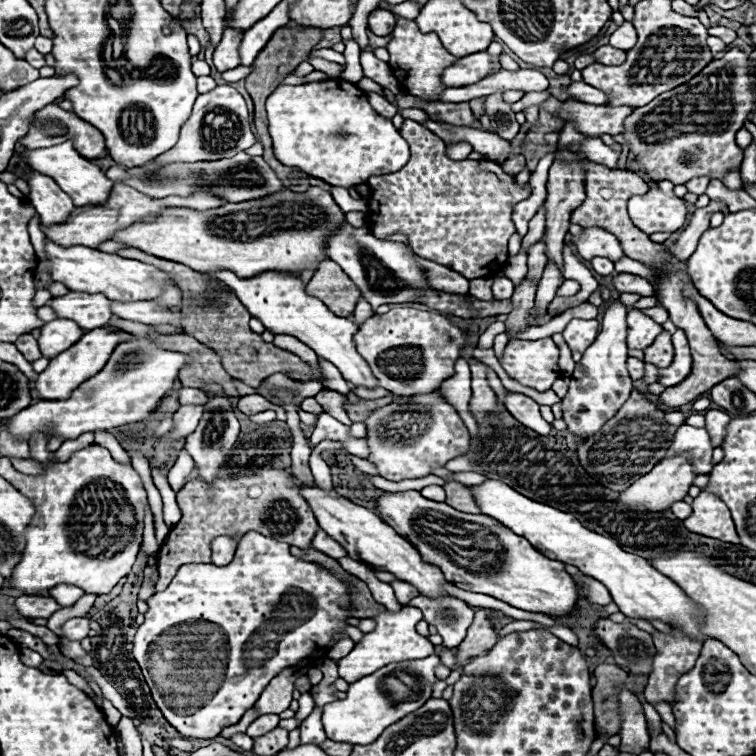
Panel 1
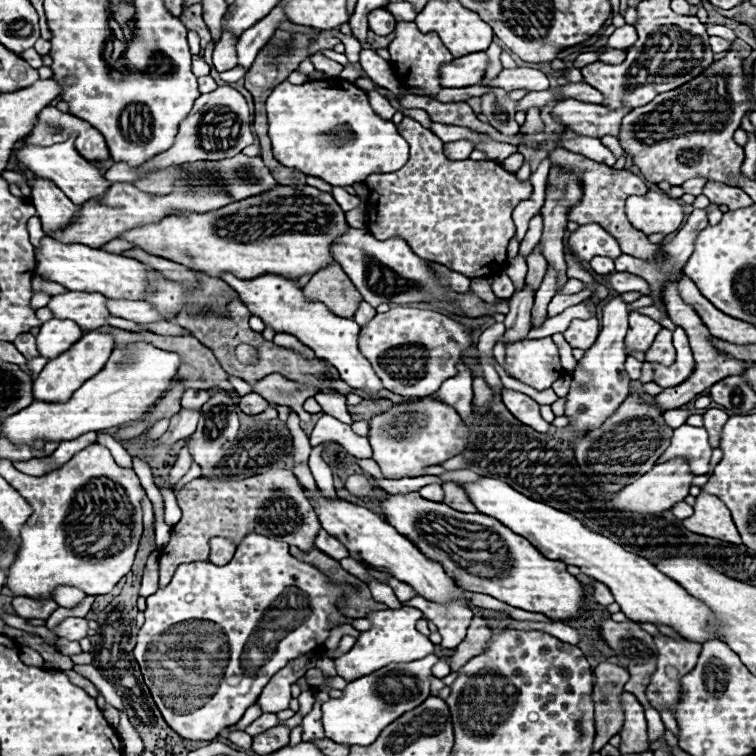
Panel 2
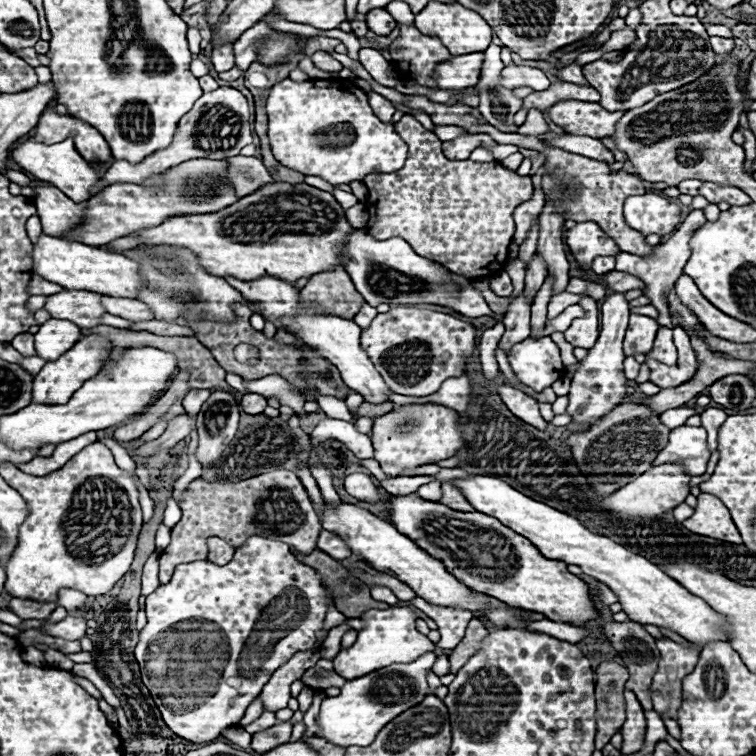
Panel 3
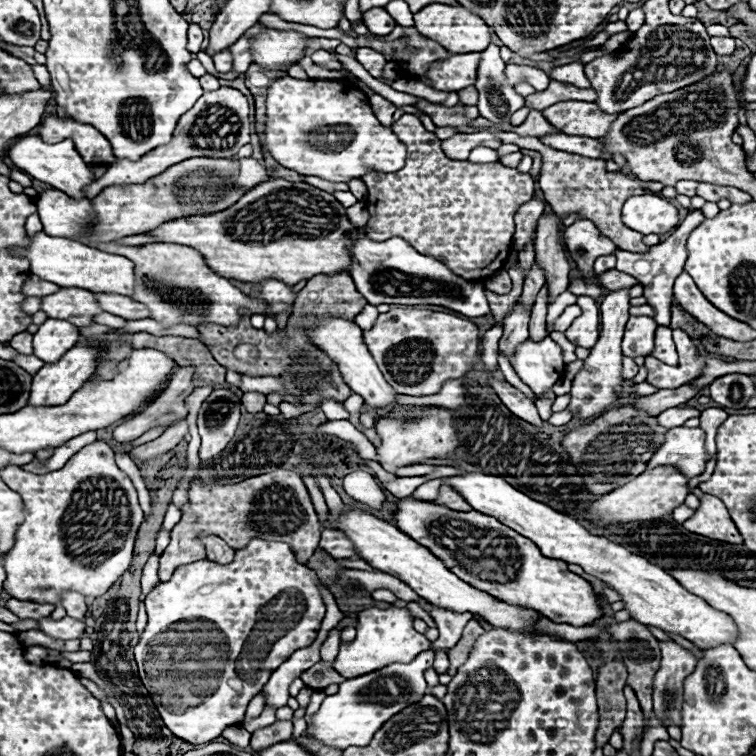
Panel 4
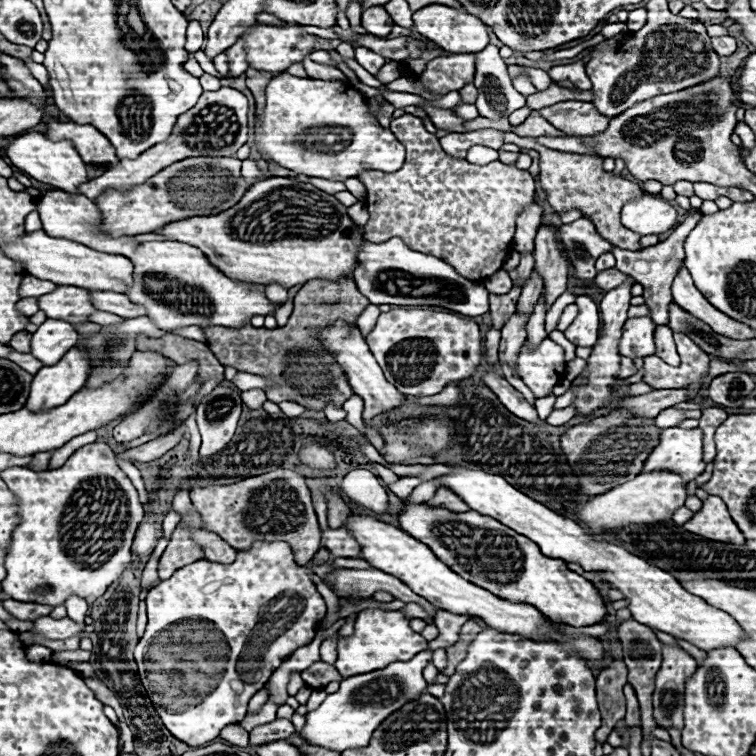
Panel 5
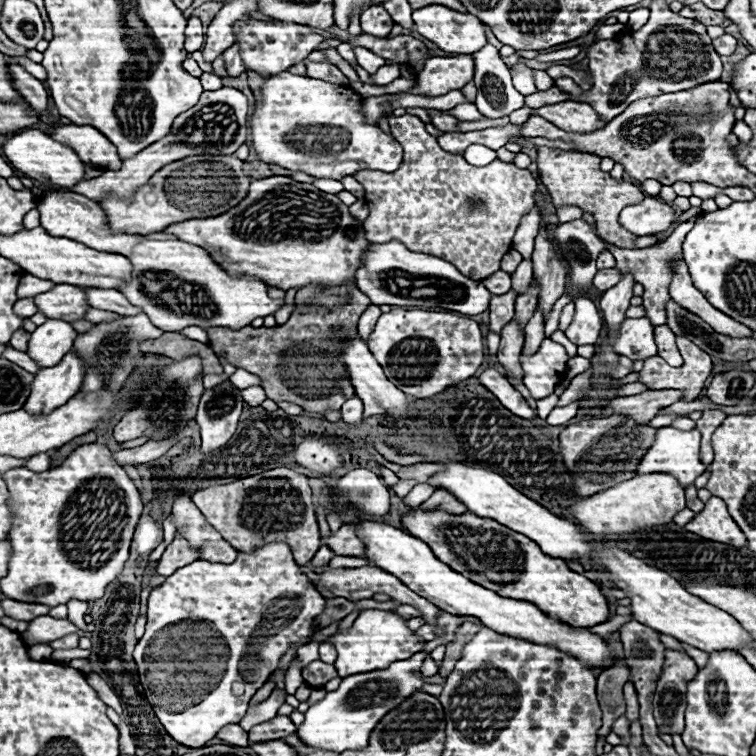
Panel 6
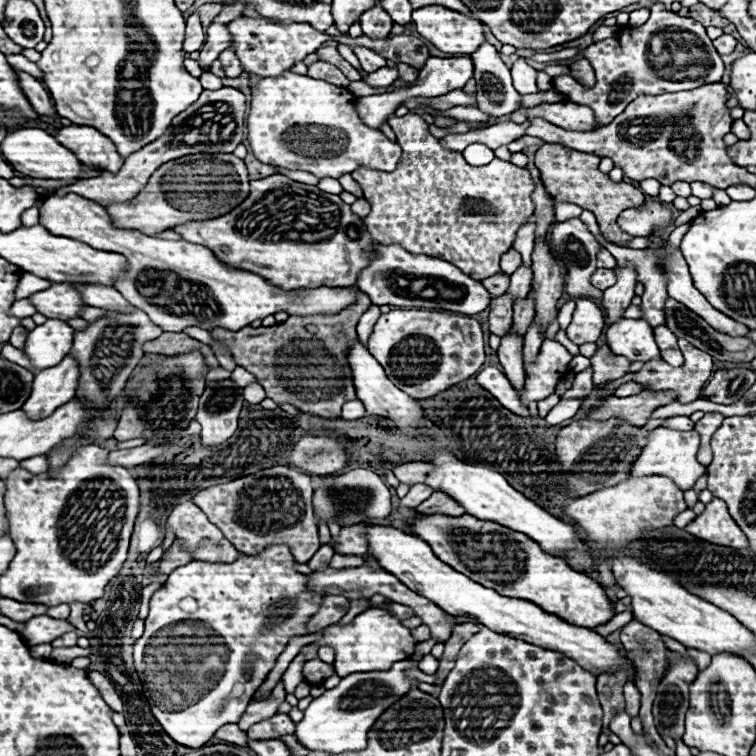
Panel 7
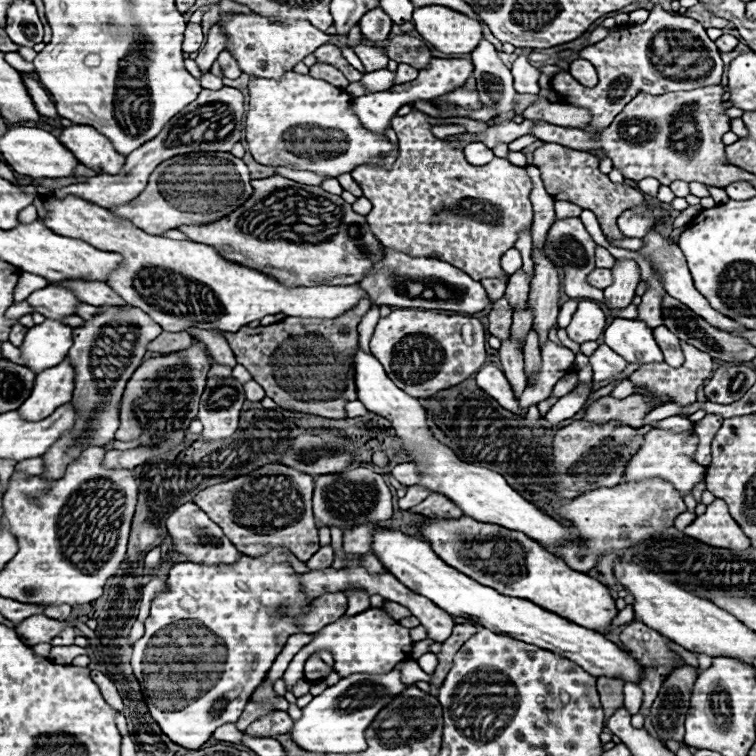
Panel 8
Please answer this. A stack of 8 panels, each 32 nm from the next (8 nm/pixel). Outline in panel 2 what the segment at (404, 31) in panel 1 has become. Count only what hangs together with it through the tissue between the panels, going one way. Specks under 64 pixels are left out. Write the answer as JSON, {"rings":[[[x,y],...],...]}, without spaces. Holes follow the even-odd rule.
{"rings":[[[398,22],[396,24],[396,38],[388,44],[390,52],[390,64],[394,68],[394,74],[402,82],[402,86],[412,88],[414,94],[418,96],[428,96],[432,98],[442,90],[438,86],[438,70],[444,64],[452,62],[452,54],[444,48],[440,38],[436,34],[422,34],[414,22]]]}

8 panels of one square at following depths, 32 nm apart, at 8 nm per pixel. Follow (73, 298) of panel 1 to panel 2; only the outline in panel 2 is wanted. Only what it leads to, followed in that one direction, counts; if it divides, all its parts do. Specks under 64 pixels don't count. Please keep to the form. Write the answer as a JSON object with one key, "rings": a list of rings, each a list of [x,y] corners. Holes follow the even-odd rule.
{"rings":[[[66,292],[52,296],[48,308],[54,312],[54,318],[70,318],[72,322],[78,322],[82,330],[100,328],[110,316],[106,310],[106,296],[88,292]]]}

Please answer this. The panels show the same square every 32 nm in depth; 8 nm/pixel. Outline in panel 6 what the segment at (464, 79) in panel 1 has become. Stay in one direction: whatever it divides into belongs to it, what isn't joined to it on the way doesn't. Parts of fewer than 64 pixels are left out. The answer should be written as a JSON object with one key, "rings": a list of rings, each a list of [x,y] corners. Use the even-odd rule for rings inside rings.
{"rings":[[[458,54],[458,56],[436,56],[426,62],[424,70],[416,76],[418,86],[408,94],[424,94],[424,96],[442,96],[450,90],[460,90],[474,78],[474,56]]]}

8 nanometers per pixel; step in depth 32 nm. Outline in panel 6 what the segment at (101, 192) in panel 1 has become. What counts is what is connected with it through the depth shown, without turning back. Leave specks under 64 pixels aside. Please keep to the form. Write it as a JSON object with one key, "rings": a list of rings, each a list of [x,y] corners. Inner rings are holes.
{"rings":[[[30,128],[30,130],[22,130],[8,136],[2,150],[6,158],[10,160],[10,164],[28,178],[34,178],[40,182],[52,182],[66,190],[70,190],[70,186],[76,186],[78,182],[84,180],[84,162],[78,158],[78,154],[68,144],[56,142],[40,130]]]}

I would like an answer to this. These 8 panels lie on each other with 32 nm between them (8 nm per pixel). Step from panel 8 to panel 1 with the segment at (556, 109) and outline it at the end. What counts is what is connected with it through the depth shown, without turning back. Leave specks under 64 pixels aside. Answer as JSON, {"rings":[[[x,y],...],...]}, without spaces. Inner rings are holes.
{"rings":[[[562,102],[558,110],[558,118],[564,122],[574,122],[578,132],[586,136],[602,136],[602,134],[622,134],[624,118],[632,112],[632,106],[594,106],[584,102]]]}

